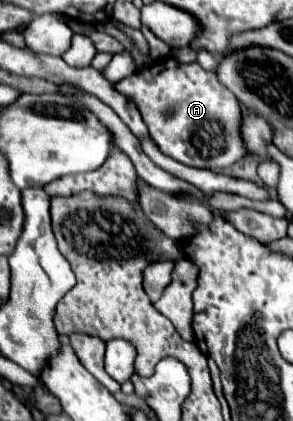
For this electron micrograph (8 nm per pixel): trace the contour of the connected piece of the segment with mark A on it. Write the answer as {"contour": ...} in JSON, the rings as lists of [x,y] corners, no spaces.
{"contour":[[[163,59],[149,69],[135,71],[133,75],[113,83],[113,89],[133,99],[161,153],[183,165],[225,169],[247,155],[239,133],[241,109],[235,95],[217,79],[215,73],[201,69],[199,63],[183,65],[179,61]]]}

